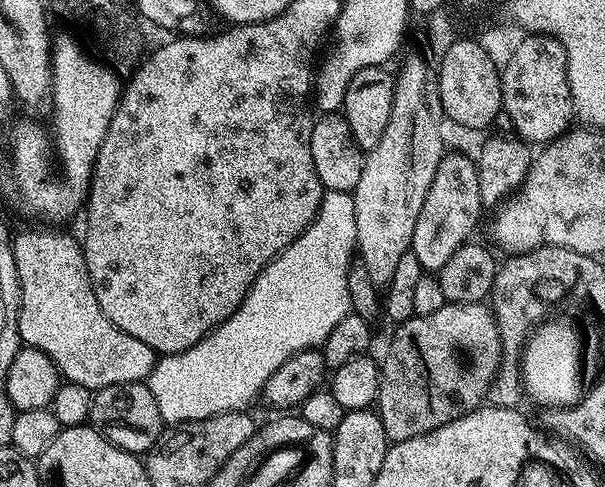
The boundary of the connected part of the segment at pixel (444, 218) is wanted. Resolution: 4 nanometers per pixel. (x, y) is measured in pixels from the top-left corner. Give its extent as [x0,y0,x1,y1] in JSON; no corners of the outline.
[410,154,484,273]

